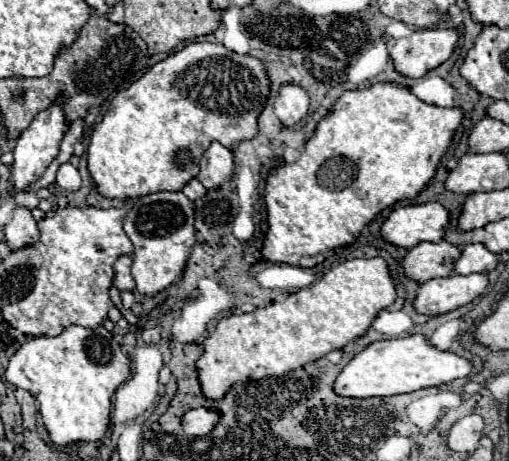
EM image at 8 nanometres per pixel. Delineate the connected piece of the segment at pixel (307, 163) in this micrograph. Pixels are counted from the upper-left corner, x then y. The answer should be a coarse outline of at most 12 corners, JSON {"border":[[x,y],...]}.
{"border":[[371,84],[267,176],[267,262],[313,268],[435,176],[461,108]]}

